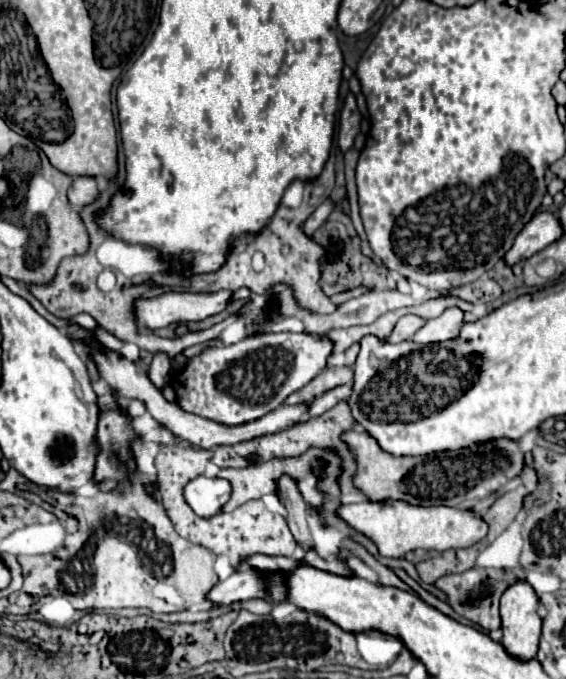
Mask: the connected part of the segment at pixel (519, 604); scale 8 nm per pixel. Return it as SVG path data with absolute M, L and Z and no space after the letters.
M519 580L511 588L507 588L505 594L501 596L501 622L503 622L501 644L507 650L507 654L511 654L511 658L519 658L525 662L537 656L539 638L541 638L541 618L537 616L537 606L539 606L539 598L529 582Z

